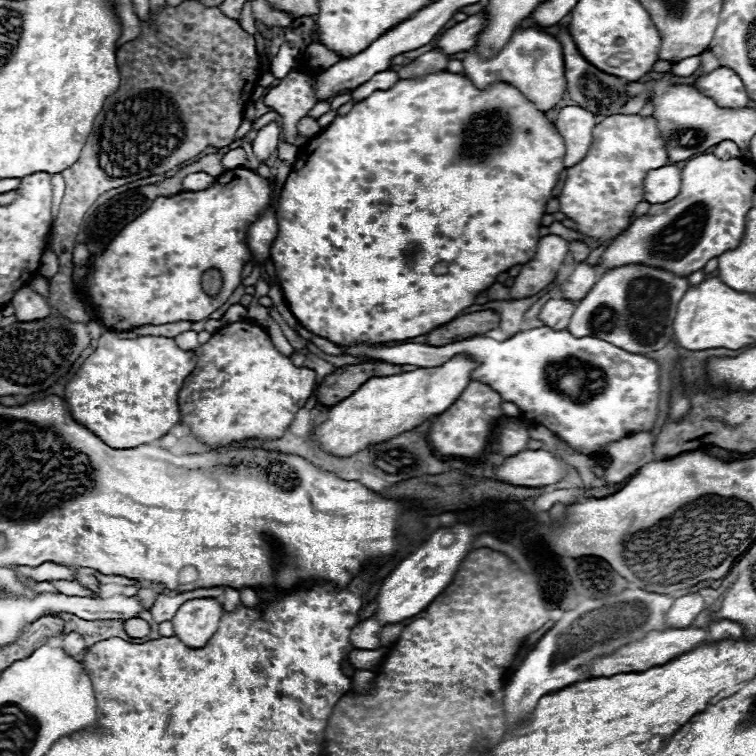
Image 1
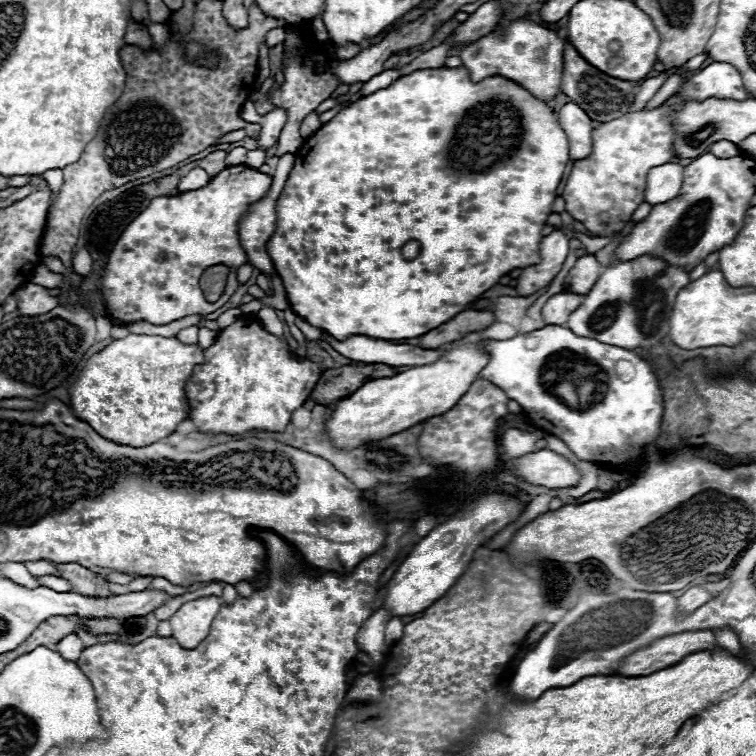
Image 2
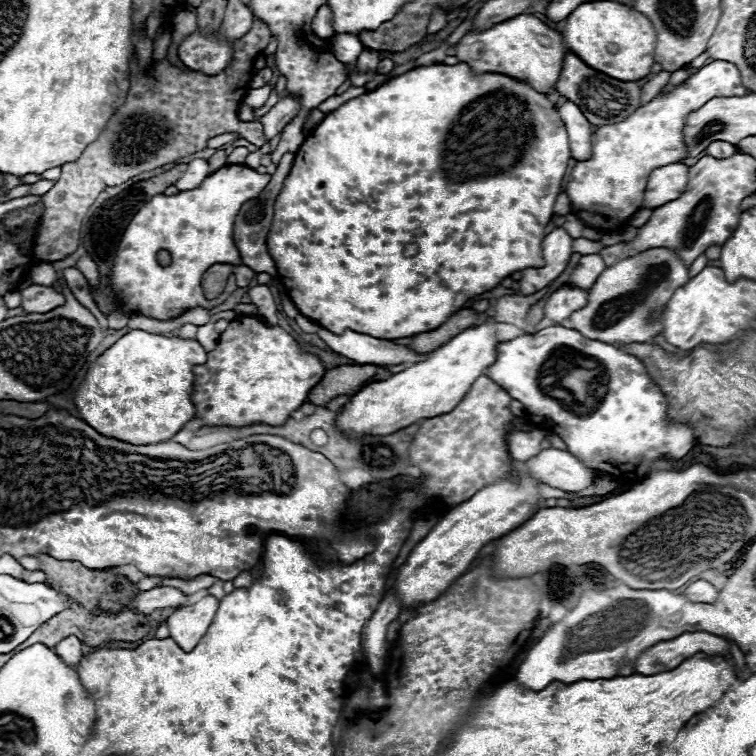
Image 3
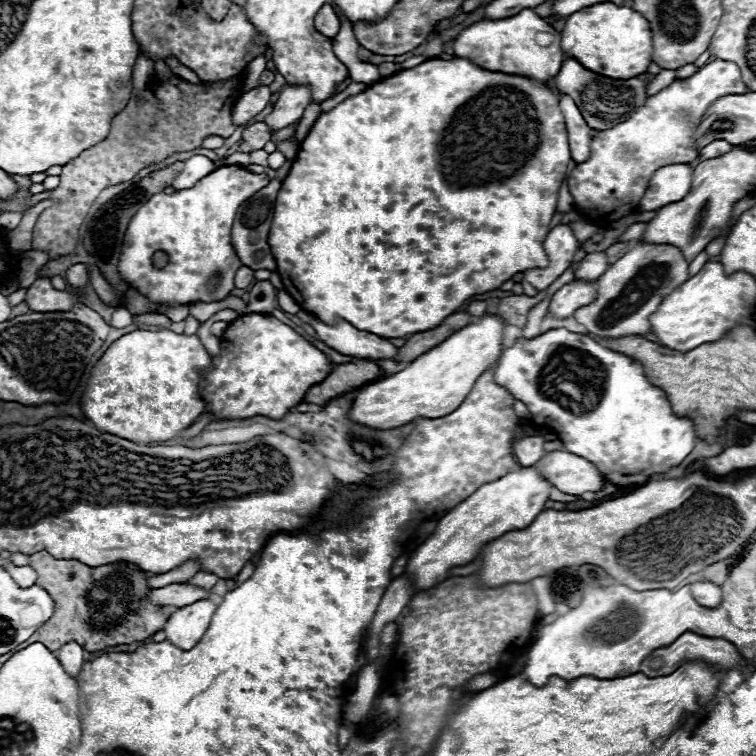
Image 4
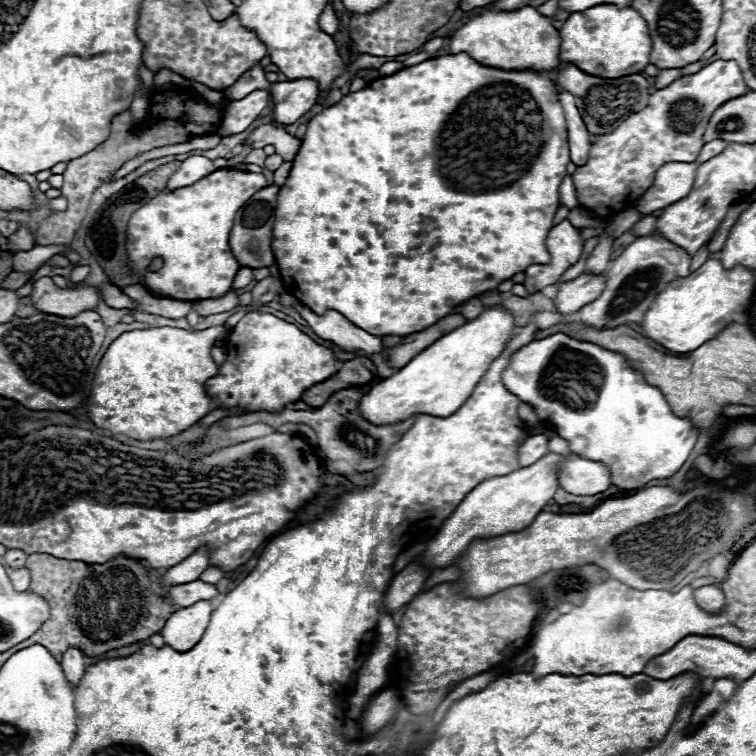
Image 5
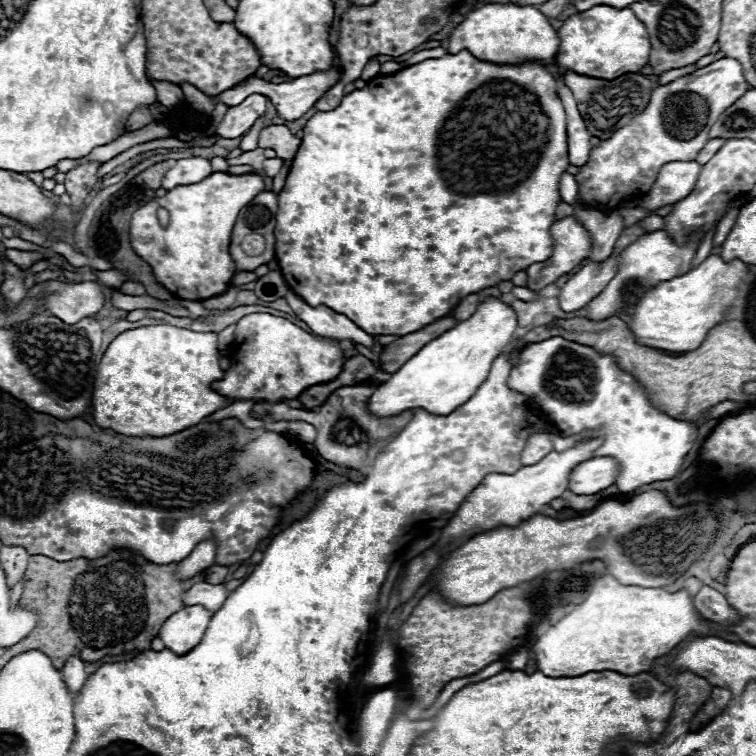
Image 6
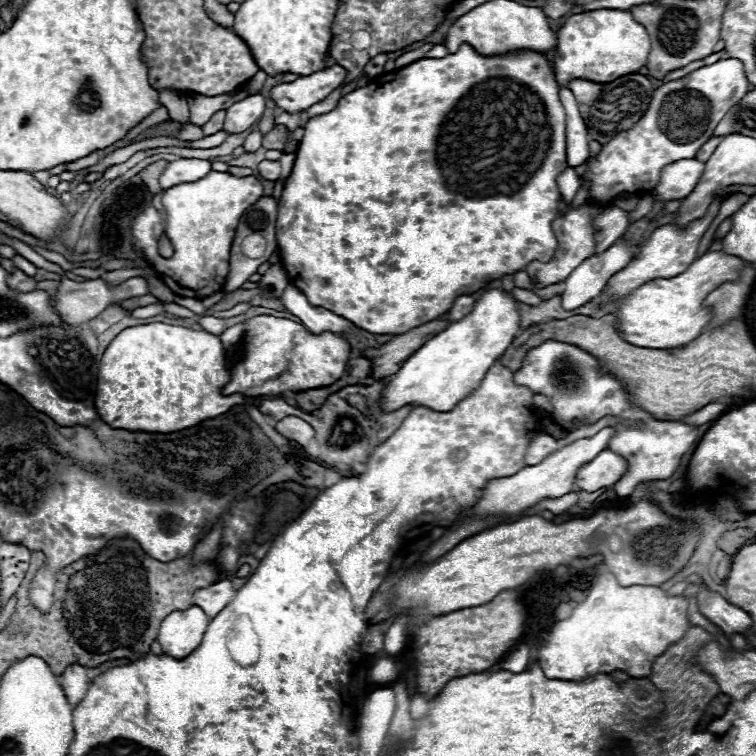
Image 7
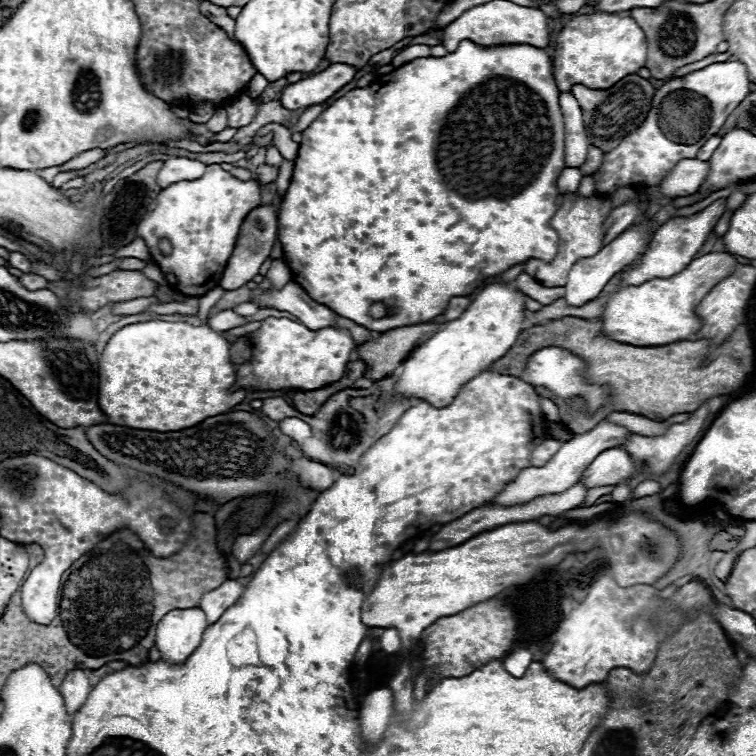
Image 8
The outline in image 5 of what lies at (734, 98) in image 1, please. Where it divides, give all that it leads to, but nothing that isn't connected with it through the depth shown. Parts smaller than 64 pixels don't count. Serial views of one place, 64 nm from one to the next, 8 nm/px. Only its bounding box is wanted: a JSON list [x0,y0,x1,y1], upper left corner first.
[572,60,748,220]

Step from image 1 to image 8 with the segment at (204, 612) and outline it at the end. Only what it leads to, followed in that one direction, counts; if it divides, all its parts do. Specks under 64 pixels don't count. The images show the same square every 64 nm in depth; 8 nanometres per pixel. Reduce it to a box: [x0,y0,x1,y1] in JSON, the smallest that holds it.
[156,608,208,664]

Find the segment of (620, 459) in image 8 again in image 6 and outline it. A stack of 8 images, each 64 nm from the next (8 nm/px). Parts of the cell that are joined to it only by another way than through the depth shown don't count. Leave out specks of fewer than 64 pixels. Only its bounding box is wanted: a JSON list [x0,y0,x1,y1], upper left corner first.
[568,456,618,496]

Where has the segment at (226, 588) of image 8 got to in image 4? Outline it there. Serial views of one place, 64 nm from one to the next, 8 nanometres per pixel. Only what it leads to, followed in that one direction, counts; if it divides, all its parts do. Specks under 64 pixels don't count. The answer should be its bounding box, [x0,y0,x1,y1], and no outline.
[148,584,210,608]

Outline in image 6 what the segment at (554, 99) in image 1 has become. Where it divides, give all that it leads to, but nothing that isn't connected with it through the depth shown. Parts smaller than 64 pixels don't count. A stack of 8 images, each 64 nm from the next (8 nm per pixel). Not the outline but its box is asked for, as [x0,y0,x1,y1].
[448,4,560,64]

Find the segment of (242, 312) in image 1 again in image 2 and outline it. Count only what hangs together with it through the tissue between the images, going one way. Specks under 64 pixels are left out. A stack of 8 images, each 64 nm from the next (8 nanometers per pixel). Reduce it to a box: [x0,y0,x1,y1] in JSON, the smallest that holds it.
[216,308,240,328]

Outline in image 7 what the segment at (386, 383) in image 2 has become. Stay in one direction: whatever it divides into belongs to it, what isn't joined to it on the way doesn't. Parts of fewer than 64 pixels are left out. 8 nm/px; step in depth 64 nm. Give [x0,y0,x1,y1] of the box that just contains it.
[380,290,520,412]

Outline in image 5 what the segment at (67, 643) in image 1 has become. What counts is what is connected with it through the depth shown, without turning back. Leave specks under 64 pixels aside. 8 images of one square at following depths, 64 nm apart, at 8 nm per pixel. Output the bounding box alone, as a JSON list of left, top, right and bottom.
[60,646,86,686]

